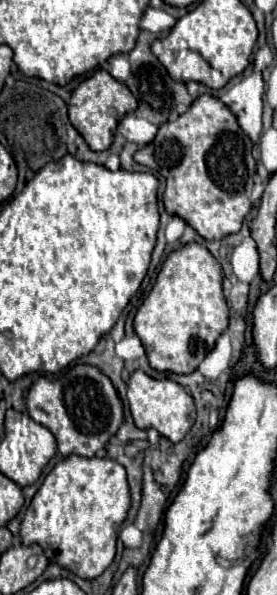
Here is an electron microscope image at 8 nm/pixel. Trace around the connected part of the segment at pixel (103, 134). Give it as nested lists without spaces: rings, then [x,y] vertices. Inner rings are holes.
[[[98,68],[92,76],[82,80],[78,88],[72,92],[72,98],[68,102],[68,116],[72,126],[86,138],[92,150],[108,150],[112,144],[112,134],[118,126],[118,120],[126,116],[128,112],[134,112],[138,102],[134,100],[132,92],[118,80],[114,80],[106,70]]]

